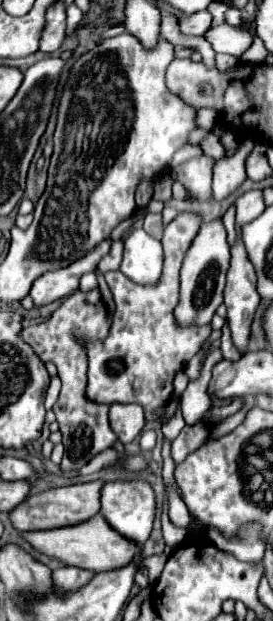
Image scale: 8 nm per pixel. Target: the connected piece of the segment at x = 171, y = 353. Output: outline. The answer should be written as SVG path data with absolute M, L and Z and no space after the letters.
M180 213L170 225L164 229L162 245L164 245L164 271L156 285L138 285L128 279L122 271L108 271L106 283L114 297L114 321L110 333L104 341L90 341L88 347L88 387L86 397L94 403L140 403L146 411L148 421L156 421L156 409L172 399L174 373L184 369L186 363L198 353L200 345L210 335L210 325L206 327L176 327L174 323L174 307L178 303L178 287L180 287L180 265L186 249L190 247L194 235L200 229L200 217L194 213Z

